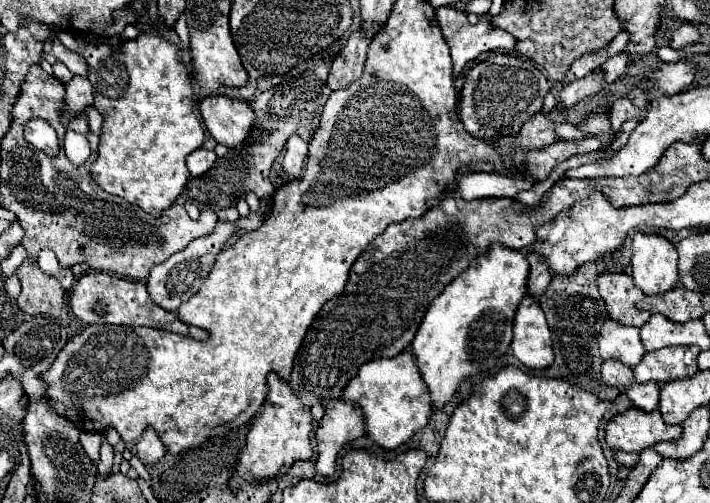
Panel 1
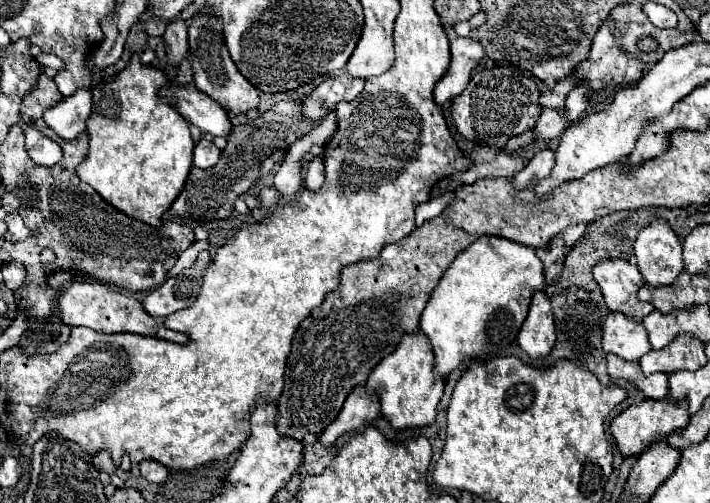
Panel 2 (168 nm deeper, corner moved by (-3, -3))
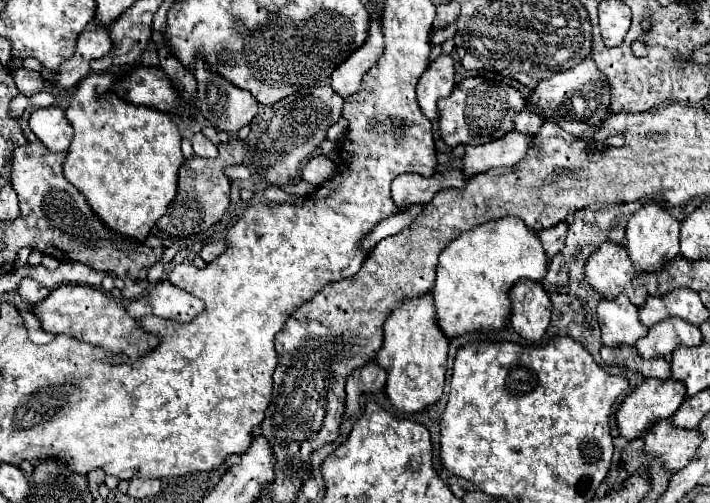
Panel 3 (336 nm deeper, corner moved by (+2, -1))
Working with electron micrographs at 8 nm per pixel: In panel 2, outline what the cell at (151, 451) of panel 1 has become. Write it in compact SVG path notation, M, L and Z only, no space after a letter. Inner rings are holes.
M142 459L140 461L140 475L146 477L150 483L162 483L168 475L168 469L154 459Z

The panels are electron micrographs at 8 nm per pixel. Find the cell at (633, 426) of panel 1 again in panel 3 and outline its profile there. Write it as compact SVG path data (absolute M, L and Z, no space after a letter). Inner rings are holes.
M645 379L643 385L639 385L619 407L617 411L617 425L619 425L619 433L627 439L639 439L643 437L643 433L647 433L647 429L653 427L653 423L663 417L669 419L673 417L673 413L681 407L681 403L685 401L685 385L681 381L675 379L667 379L667 381L659 381L659 379Z

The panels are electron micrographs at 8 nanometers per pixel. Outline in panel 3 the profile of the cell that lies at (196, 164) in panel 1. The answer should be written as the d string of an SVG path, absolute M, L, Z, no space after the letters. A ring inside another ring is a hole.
M195 133L191 143L197 157L217 157L217 147L203 133Z

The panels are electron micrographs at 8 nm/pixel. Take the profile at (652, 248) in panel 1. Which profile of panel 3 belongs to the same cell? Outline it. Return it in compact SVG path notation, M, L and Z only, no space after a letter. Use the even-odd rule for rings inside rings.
M649 201L627 223L627 251L639 271L663 269L679 255L679 221L665 207Z

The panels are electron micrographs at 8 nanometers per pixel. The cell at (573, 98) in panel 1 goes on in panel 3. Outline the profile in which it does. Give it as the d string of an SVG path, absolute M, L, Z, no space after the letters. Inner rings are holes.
M515 131L485 145L477 145L477 147L465 145L463 175L467 179L485 173L487 169L493 167L513 167L523 159L529 145L531 145L531 137L525 137Z

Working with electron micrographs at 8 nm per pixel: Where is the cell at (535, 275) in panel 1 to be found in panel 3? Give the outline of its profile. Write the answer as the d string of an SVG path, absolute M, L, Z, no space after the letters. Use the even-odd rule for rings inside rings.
M565 221L559 223L559 225L555 225L555 227L551 227L551 229L539 231L541 243L543 243L549 259L563 249L563 245L565 245L565 233L567 233L567 223Z

